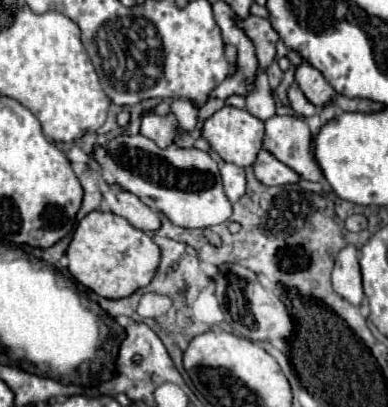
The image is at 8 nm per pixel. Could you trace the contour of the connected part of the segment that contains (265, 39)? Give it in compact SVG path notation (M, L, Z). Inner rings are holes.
M249 16L241 20L241 30L251 38L257 50L257 60L261 68L267 68L275 60L275 46L277 46L277 32L271 28L271 22L267 18Z

